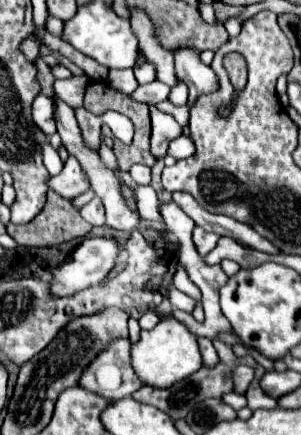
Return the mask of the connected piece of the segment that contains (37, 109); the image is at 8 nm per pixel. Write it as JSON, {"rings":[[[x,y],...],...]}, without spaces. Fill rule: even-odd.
{"rings":[[[38,95],[32,103],[32,121],[34,125],[44,131],[44,135],[52,135],[56,131],[54,119],[52,119],[52,97]]]}

